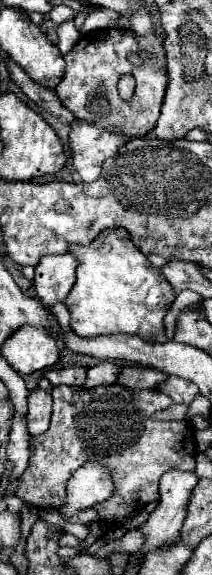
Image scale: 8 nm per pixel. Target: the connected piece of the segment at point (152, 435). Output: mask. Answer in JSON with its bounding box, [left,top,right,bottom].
[16,384,196,528]

